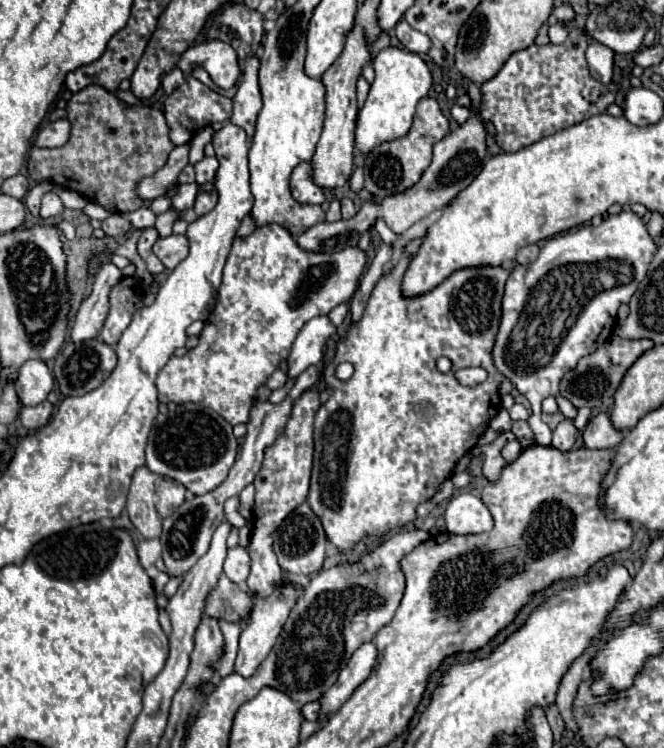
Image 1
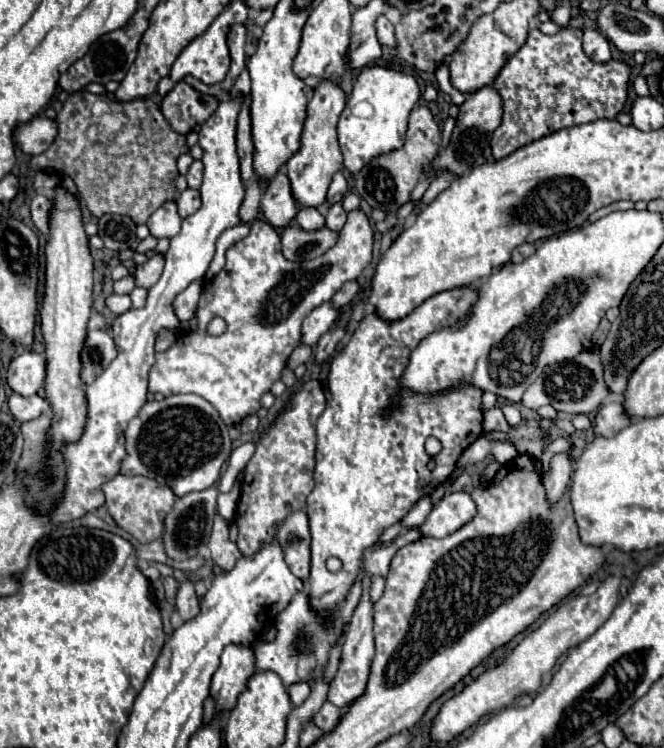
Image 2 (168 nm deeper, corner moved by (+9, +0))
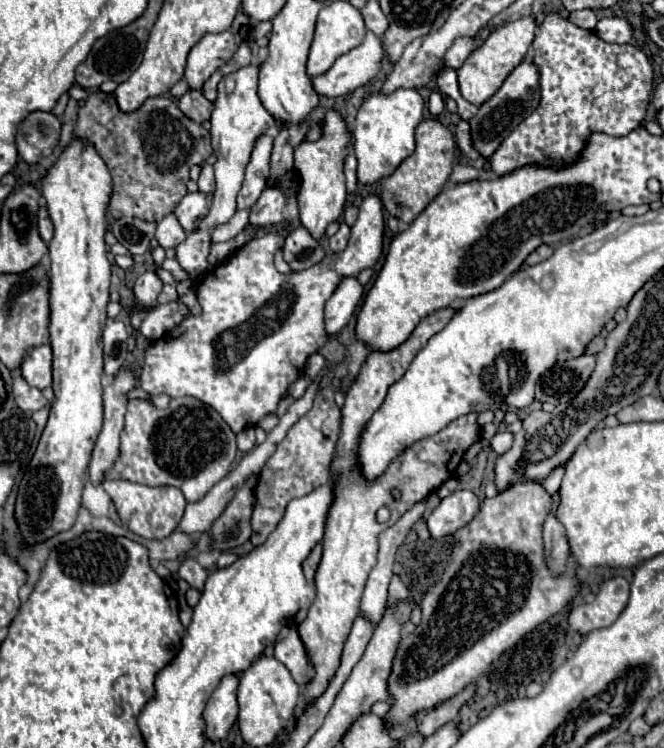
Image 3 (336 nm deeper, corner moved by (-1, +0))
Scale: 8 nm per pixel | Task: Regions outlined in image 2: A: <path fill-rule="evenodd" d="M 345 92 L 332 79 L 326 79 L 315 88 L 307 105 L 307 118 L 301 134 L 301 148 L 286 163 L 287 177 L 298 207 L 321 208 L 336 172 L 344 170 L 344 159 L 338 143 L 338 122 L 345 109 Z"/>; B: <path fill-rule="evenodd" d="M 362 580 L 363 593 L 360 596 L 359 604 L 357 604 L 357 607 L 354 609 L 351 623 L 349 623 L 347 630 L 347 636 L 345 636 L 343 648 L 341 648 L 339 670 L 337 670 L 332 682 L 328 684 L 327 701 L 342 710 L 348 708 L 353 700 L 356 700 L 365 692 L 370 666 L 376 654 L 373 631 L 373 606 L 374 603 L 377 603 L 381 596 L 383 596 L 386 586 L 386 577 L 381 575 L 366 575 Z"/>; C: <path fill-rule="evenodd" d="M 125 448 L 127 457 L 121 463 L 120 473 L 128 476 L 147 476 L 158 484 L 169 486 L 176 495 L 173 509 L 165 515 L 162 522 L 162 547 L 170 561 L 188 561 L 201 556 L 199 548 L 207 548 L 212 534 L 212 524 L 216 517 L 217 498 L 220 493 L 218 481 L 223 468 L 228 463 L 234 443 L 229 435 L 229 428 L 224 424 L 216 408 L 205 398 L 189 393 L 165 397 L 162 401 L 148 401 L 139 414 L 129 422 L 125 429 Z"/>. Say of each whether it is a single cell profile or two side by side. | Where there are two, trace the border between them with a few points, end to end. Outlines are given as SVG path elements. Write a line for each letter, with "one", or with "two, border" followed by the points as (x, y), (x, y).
A: one
B: two, border (368, 575), (368, 598), (373, 603)
C: two, border (216, 484), (196, 491), (176, 497)

